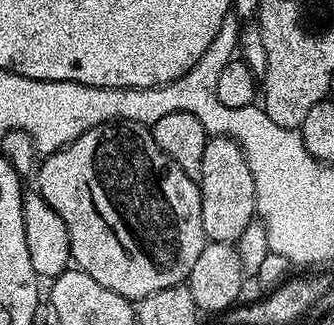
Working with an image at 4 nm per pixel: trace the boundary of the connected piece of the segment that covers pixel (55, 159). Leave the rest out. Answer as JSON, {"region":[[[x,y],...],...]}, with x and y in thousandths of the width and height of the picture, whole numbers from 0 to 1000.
{"region":[[[332,375],[287,388],[275,400],[240,412],[240,425],[228,425],[195,455],[135,483],[111,508],[111,535],[108,588],[138,615],[144,634],[192,677],[192,692],[201,698],[210,735],[210,797],[228,815],[231,834],[287,855],[287,868],[299,868],[299,880],[323,880],[323,892],[359,905],[392,929],[428,923],[443,905],[467,905],[467,892],[503,892],[515,880],[566,865],[575,818],[587,818],[587,794],[599,794],[599,769],[611,769],[611,757],[623,748],[611,720],[611,683],[599,671],[605,582],[596,557],[551,535],[551,523],[539,523],[539,511],[527,511],[527,498],[515,498],[515,486],[503,486],[503,474],[491,474],[491,462],[479,462],[479,449],[467,449],[458,403],[440,385]]]}

